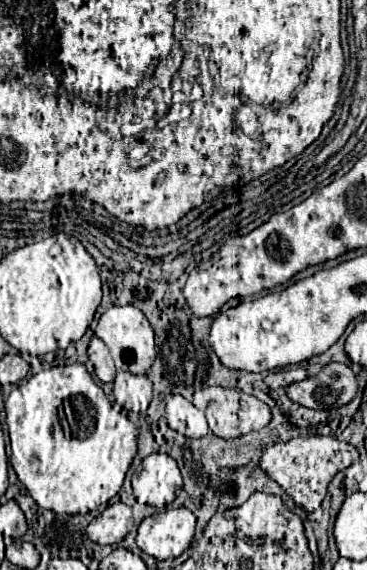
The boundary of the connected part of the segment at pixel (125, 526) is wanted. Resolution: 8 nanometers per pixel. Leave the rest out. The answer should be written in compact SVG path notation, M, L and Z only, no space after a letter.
M114 503L88 525L86 535L98 545L116 545L128 535L132 525L132 509L124 503Z

